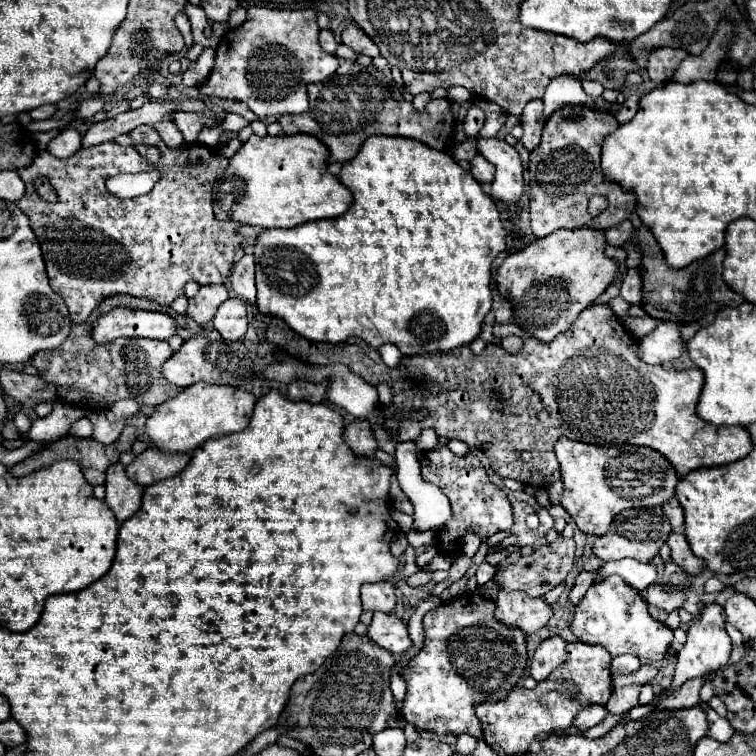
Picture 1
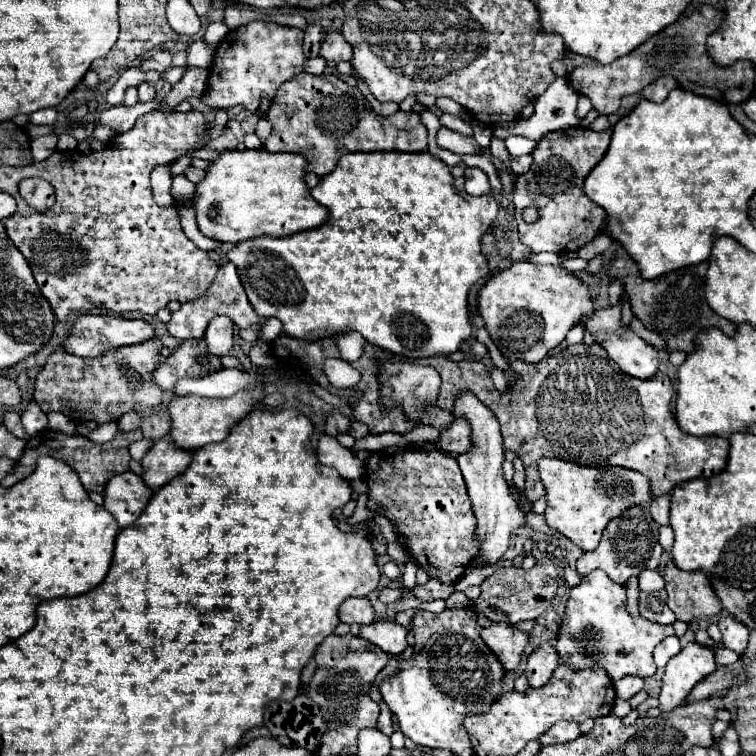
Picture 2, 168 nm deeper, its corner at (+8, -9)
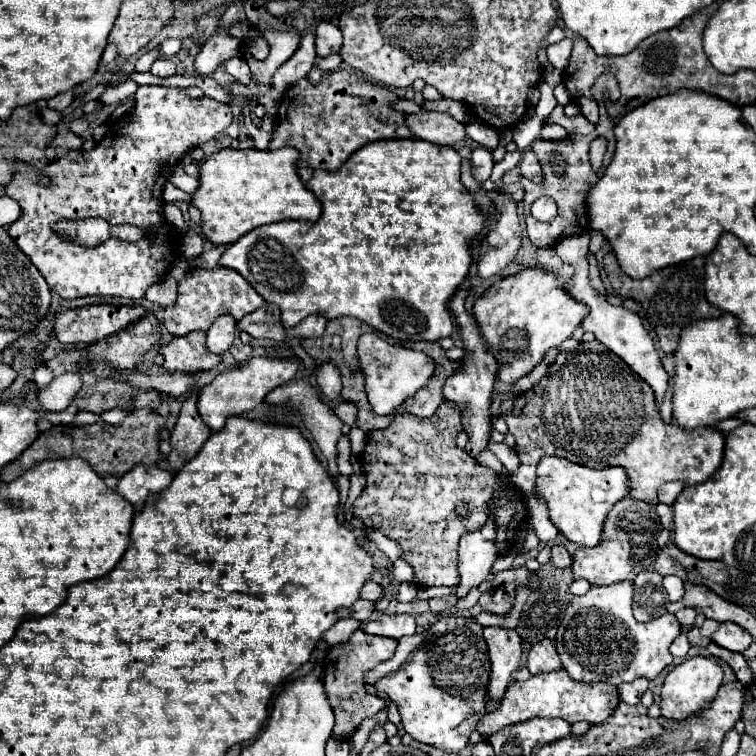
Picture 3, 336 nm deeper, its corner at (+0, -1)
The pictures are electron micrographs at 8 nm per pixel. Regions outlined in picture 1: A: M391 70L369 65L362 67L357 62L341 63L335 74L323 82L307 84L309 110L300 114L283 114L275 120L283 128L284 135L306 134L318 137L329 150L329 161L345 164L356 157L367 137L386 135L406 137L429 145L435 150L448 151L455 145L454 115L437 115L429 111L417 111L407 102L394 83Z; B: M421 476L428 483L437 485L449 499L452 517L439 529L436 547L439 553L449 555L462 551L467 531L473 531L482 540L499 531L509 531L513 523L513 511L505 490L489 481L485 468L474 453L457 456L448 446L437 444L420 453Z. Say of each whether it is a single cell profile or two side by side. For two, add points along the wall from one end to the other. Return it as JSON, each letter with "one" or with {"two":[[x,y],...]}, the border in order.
{"A":"one","B":"one"}

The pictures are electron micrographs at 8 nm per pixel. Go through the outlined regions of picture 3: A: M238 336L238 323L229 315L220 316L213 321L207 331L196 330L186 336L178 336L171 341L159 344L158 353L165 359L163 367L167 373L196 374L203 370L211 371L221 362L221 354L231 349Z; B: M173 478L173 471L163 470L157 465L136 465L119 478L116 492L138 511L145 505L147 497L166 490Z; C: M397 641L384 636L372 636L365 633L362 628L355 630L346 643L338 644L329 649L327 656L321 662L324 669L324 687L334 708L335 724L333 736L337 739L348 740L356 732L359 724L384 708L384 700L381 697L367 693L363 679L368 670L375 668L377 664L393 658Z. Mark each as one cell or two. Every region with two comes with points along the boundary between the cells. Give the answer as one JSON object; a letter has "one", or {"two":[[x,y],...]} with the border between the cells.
{"A":{"two":[[206,331],[205,345],[219,355]]},"B":"one","C":"one"}

